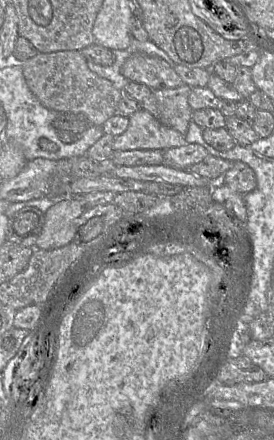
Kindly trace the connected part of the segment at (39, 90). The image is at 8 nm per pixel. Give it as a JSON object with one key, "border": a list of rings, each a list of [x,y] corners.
{"border":[[[80,50],[39,52],[21,65],[29,89],[42,105],[58,113],[82,114],[92,125],[103,126],[114,116],[124,94],[111,81],[91,71]]]}

